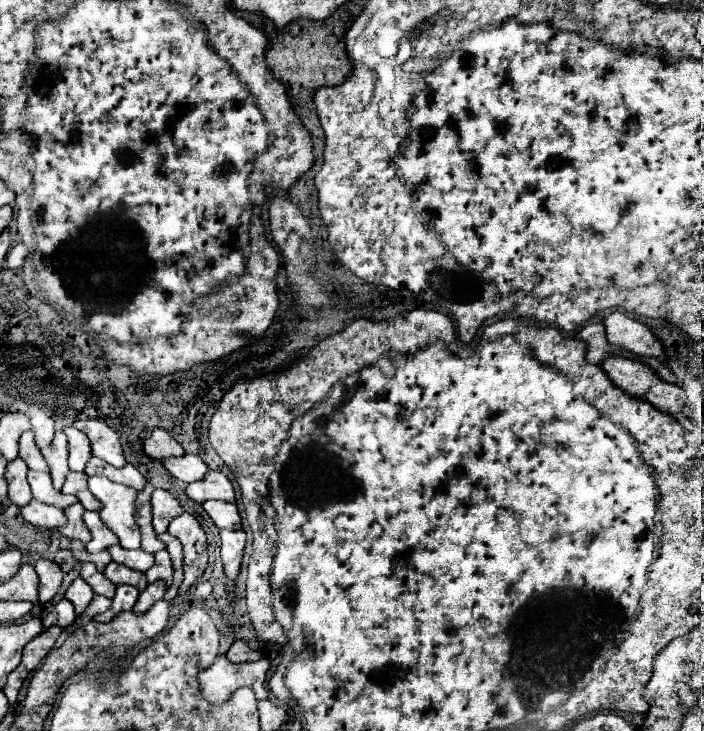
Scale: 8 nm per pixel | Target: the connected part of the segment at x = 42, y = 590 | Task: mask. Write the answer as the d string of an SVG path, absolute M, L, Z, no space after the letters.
M38 560L34 568L36 568L38 580L40 580L38 602L44 604L44 602L52 600L54 594L58 592L60 584L62 584L62 570L58 568L58 564L54 564L50 560Z

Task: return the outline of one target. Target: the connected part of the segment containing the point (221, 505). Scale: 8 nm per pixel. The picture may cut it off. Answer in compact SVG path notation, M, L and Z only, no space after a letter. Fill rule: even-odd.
M206 500L202 506L218 528L242 528L236 504L222 500Z

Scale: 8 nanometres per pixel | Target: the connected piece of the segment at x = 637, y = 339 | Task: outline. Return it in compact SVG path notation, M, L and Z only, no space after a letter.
M624 312L608 314L602 324L606 326L606 338L610 344L622 346L638 356L654 356L664 362L664 350L646 324L626 316Z

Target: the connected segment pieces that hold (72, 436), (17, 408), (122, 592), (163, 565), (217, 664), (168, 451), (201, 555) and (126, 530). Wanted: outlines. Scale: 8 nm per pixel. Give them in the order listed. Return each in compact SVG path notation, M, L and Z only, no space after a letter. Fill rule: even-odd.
M72 426L64 428L64 434L68 436L68 452L70 452L70 470L74 472L84 472L84 466L88 462L90 454L90 440L82 432L78 432Z
M24 402L14 404L10 410L12 412L24 412L30 418L32 432L34 432L38 448L44 448L46 444L52 442L52 438L54 438L54 418L50 410L34 404L24 404Z
M126 584L116 586L116 596L112 598L112 606L106 612L94 616L94 620L96 622L110 622L118 612L132 610L134 604L136 604L136 600L138 600L138 594L140 592L134 586L126 586Z
M160 550L154 554L156 562L154 566L146 572L146 580L148 584L154 582L154 580L166 580L166 584L170 586L170 580L172 580L172 562L170 562L170 554L166 550Z
M222 654L214 660L212 666L200 670L198 674L200 690L212 704L224 702L240 686L252 688L258 700L266 700L268 698L268 690L266 690L268 668L270 668L268 658L260 658L256 662L232 664Z
M154 428L152 434L144 440L144 452L150 458L168 458L168 456L182 456L182 446L162 428Z
M182 512L180 516L176 516L170 522L168 532L176 536L184 548L184 580L178 588L178 594L184 594L206 570L206 564L208 564L206 534L196 522L196 518L190 516L188 512Z
M90 476L88 488L102 502L100 518L118 536L120 546L140 548L140 530L134 522L136 490L110 482L106 476Z

